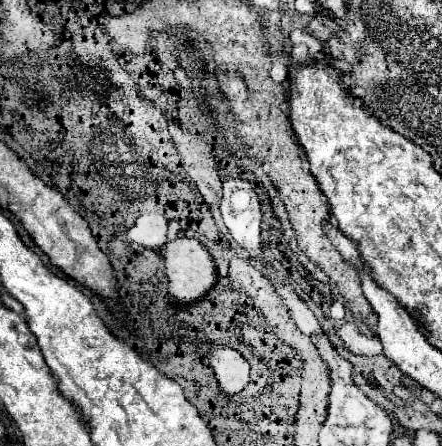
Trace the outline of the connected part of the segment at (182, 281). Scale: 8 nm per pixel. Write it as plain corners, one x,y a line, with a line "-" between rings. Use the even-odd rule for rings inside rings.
187,236
165,244
161,248
161,254
165,258
165,274
169,276
169,282
171,282
171,290
167,290
171,304
177,308
191,308
191,306
201,304
217,282
215,262
211,254
201,246
199,240
187,238

